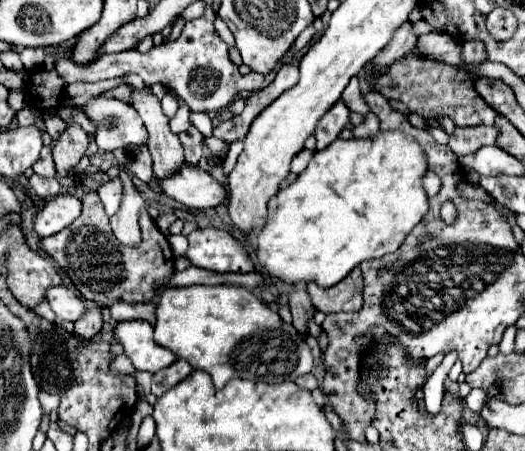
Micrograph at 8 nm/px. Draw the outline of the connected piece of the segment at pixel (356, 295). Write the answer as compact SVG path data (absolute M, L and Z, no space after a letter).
M355 267L341 283L333 287L319 287L315 283L309 283L307 289L315 309L323 313L359 311L363 307L363 277L359 267Z

